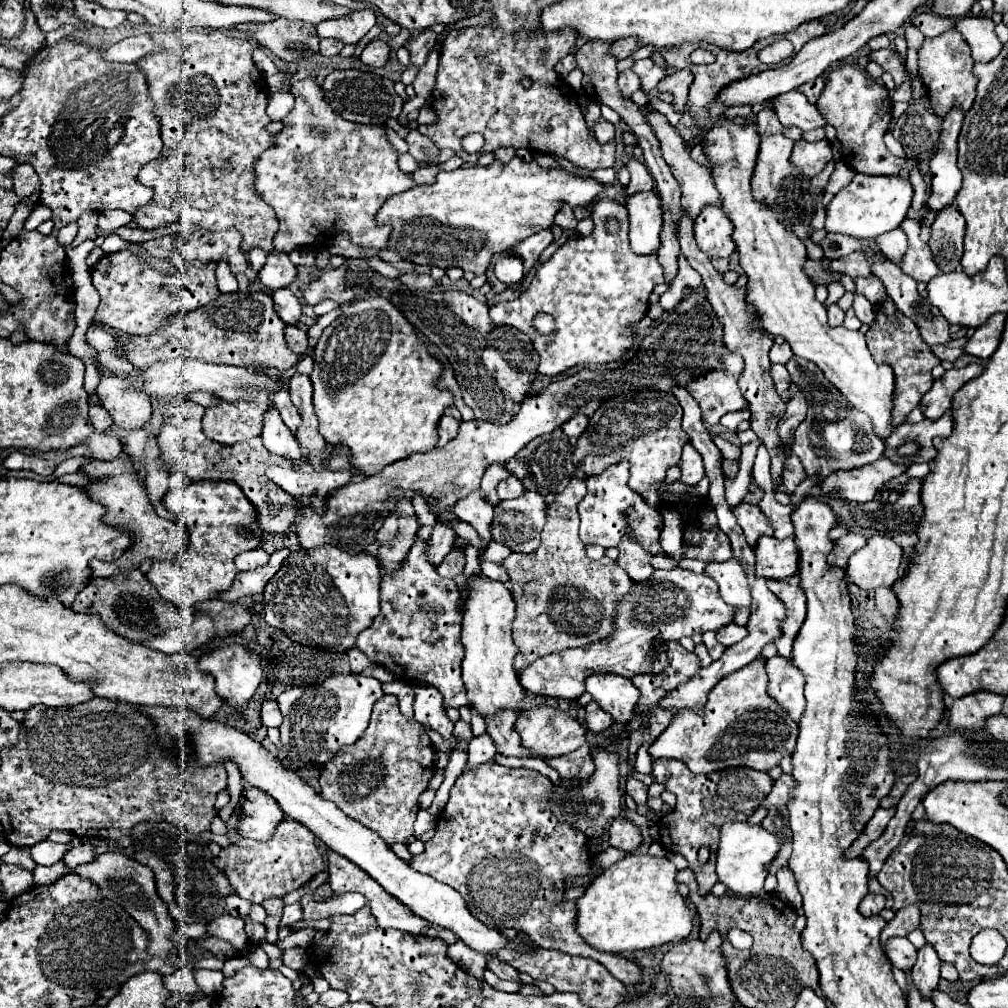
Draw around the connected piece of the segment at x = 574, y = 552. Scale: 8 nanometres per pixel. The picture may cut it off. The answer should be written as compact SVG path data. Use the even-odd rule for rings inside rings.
M571 479L565 491L556 494L555 501L547 505L547 527L541 531L541 545L529 555L511 553L501 563L509 573L509 581L513 585L511 595L517 605L517 617L513 619L513 643L519 649L515 657L515 671L521 671L539 655L549 655L571 647L585 647L611 635L615 629L613 623L617 615L617 605L635 585L633 579L623 569L619 569L615 561L607 557L593 561L585 555L585 547L579 537L579 513L577 513L577 503L583 499L583 493L587 493L585 481Z

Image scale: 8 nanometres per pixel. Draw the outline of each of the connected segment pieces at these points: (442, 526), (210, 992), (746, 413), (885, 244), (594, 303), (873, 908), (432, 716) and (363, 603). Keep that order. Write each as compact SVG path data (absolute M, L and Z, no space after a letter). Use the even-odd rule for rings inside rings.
M437 519L437 523L433 527L419 527L419 537L431 541L431 561L435 565L439 565L443 561L443 557L451 551L451 547L455 545L457 533L453 529L453 525Z
M195 969L195 981L201 987L201 991L207 997L219 995L219 989L223 989L223 973L221 971L207 971L207 969Z
M747 407L747 409L741 409L741 411L727 413L727 415L721 419L721 425L723 425L725 429L729 429L731 433L735 433L737 427L739 427L739 423L743 423L743 421L749 421L749 423L751 423L751 411L749 411L749 407Z
M897 227L897 229L889 231L889 233L883 233L883 235L877 237L875 241L879 243L879 249L881 249L881 253L883 253L887 259L895 261L897 265L901 263L903 253L907 251L907 237L905 237L905 231L903 231L901 227Z
M597 199L591 209L595 213L595 227L589 237L569 237L569 241L537 269L535 279L519 299L495 303L489 309L495 323L509 323L529 335L539 355L537 371L541 375L555 377L575 365L595 367L617 361L633 347L633 337L625 333L625 327L645 317L653 287L665 283L657 253L635 255L631 251L627 209L615 199ZM607 217L621 221L621 231L617 235L605 231ZM539 311L555 317L555 337L545 337L535 331L531 319Z
M867 893L859 905L859 911L863 915L877 915L881 909L885 907L885 897L879 895L879 893Z
M415 685L413 691L415 691L415 703L413 703L415 717L413 719L441 733L449 741L449 747L455 749L453 721L445 715L443 697L439 695L439 691L435 687L419 687L419 685Z
M333 545L291 551L263 591L263 619L297 643L345 651L379 613L381 569L367 553L351 555ZM339 599L339 601L333 601Z

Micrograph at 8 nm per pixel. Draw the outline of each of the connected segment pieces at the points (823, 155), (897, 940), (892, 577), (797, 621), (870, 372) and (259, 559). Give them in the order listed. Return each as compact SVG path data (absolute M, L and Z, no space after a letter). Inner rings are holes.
M801 139L795 143L795 149L791 153L793 167L797 167L807 177L819 175L831 159L833 159L833 153L827 139L813 141L813 143Z
M891 937L885 943L885 953L891 959L893 967L899 967L901 971L907 971L915 965L917 959L917 949L909 943L907 937Z
M875 535L863 549L851 555L847 563L847 577L859 589L877 589L881 585L891 587L899 579L901 547L883 535Z
M767 579L767 587L775 595L779 595L779 599L783 599L783 603L787 607L787 619L783 621L783 637L779 637L779 641L775 641L777 655L791 657L793 641L795 641L801 625L805 623L805 615L807 615L805 591L799 585L791 585L781 579Z
M719 115L713 127L705 131L701 147L711 165L715 189L721 193L723 209L731 215L735 225L733 241L739 251L739 263L749 277L749 283L745 285L745 301L755 303L767 333L775 337L781 335L791 345L795 355L815 361L841 395L853 407L869 415L879 439L887 441L897 429L891 423L895 373L887 363L875 363L861 331L849 331L841 325L829 327L827 309L815 299L815 283L803 269L807 261L805 243L777 219L775 211L767 203L753 199L751 175L759 155L757 125L739 125L737 119Z
M261 547L257 549L251 549L251 551L245 551L245 553L239 553L237 557L237 569L239 571L247 571L247 569L255 569L255 567L261 567L266 565L270 555L267 555Z

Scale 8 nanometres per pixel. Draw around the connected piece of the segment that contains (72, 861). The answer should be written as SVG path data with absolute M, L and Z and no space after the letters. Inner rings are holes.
M79 845L79 847L73 847L65 853L63 857L63 863L71 869L75 869L77 865L81 863L89 863L91 859L95 857L95 851L93 851L93 845Z

